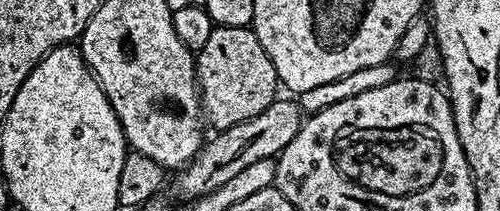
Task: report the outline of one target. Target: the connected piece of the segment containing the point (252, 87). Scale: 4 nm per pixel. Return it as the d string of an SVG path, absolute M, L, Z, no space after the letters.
M213 26L206 45L195 52L194 58L200 105L209 128L233 127L252 119L278 98L276 70L251 27Z

